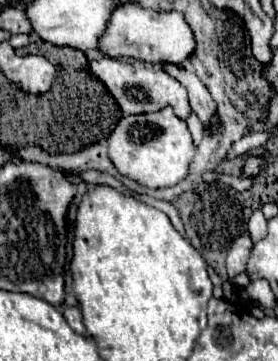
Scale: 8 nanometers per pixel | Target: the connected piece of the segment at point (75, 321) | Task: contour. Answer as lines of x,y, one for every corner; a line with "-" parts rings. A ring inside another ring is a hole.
65,306
63,316
65,316
65,320
69,322
69,326
73,330
77,330
79,334
85,332
85,326
83,326
83,320
81,320
81,310
77,306

